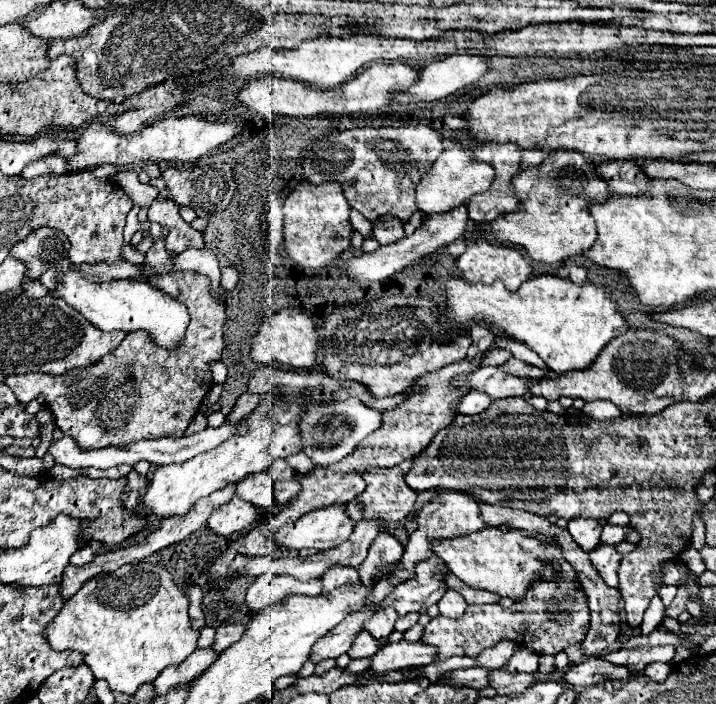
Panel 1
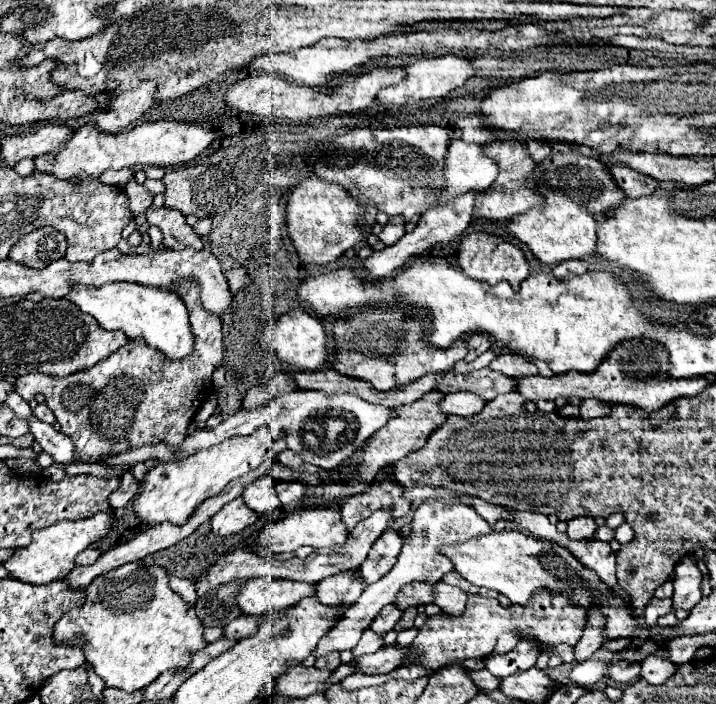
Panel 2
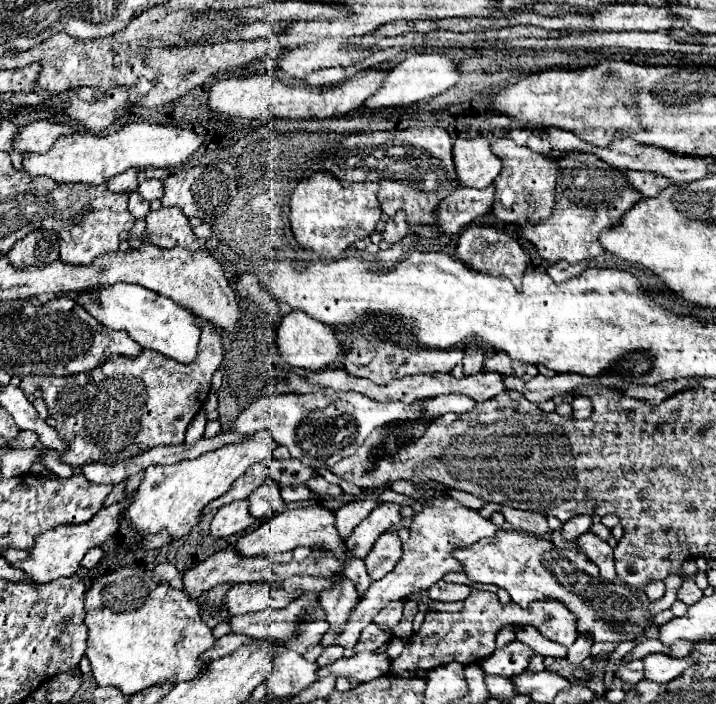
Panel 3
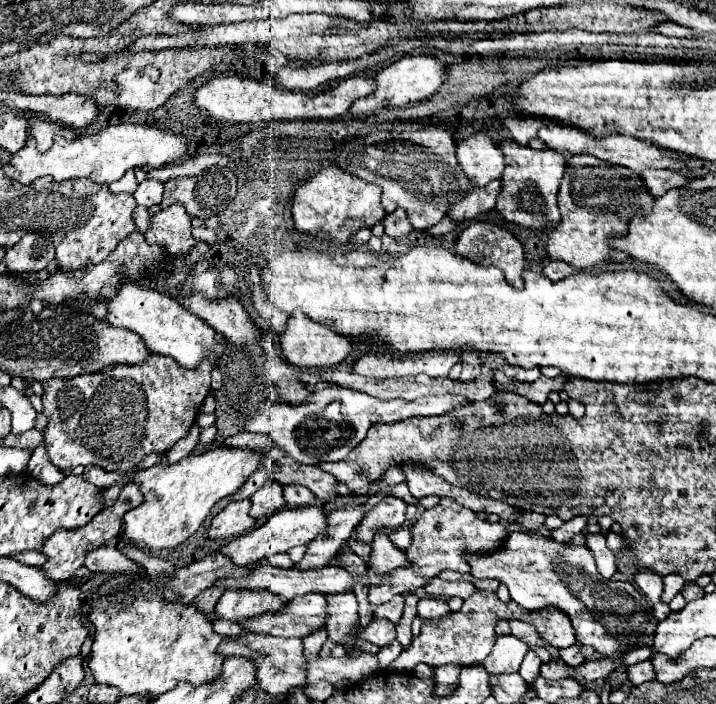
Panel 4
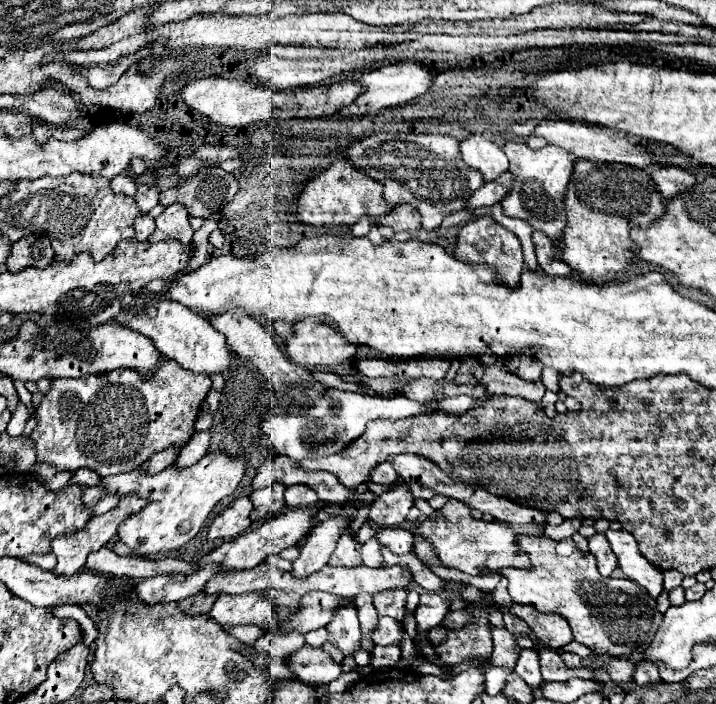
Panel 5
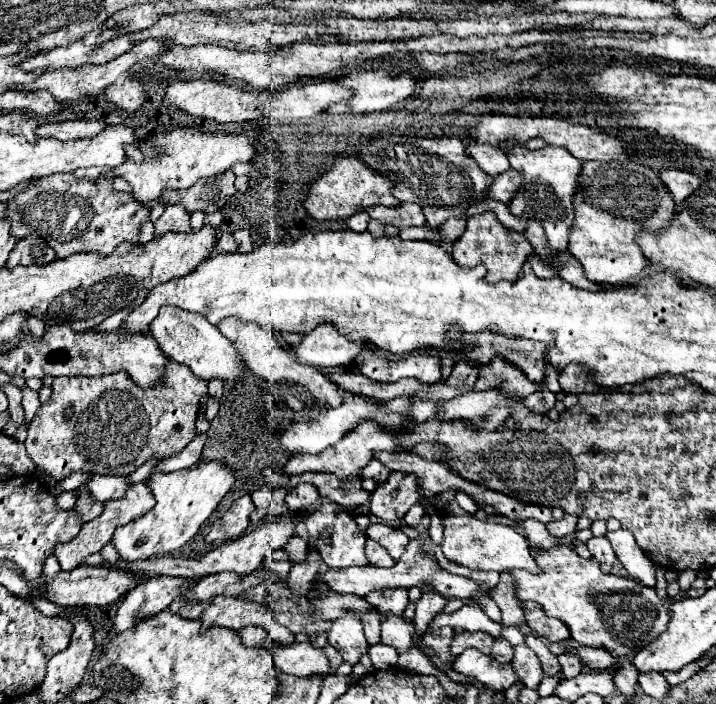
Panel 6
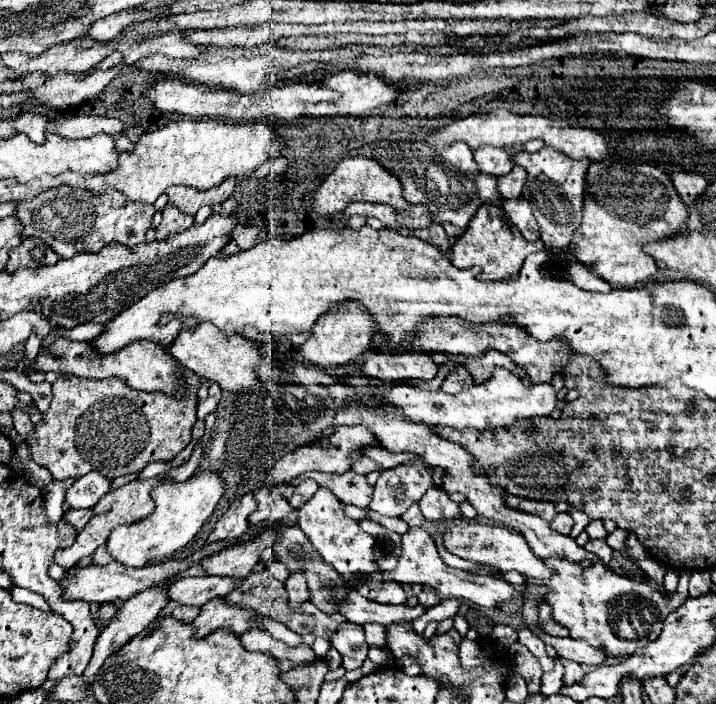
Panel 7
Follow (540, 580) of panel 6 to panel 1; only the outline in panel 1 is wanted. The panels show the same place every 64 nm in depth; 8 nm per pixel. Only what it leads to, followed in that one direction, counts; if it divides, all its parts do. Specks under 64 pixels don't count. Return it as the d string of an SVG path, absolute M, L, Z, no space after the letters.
M486 526L476 534L432 540L430 548L448 564L450 572L456 574L462 582L470 584L472 588L482 588L500 596L510 596L514 600L522 600L530 584L538 578L554 578L554 574L558 574L562 578L578 582L574 568L564 560L562 550L556 544L546 544L518 530L504 532L496 526Z

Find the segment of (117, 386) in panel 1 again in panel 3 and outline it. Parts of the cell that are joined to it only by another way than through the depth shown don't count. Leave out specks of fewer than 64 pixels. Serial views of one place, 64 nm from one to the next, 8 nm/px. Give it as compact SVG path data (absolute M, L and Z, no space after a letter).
M196 316L196 324L200 324L200 352L192 364L180 364L172 358L166 358L160 352L152 352L148 348L140 350L140 356L114 356L106 360L106 364L96 366L92 372L82 372L66 378L56 376L40 376L30 374L21 379L19 388L26 395L35 390L42 390L42 398L48 406L50 416L56 420L56 432L68 442L68 452L60 456L62 462L70 466L82 466L92 462L118 464L130 460L154 446L178 446L184 442L184 434L194 414L204 408L204 400L210 392L210 374L214 374L222 362L222 342L220 332L208 320L200 320Z

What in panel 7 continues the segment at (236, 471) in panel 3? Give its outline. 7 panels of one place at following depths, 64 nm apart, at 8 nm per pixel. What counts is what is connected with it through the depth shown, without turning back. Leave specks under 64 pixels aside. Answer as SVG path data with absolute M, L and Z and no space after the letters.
M206 470L196 472L186 482L174 482L170 478L162 478L160 484L152 490L152 498L156 500L156 508L150 516L140 522L120 526L110 534L108 552L112 558L124 566L142 568L148 562L160 562L176 550L182 550L202 528L204 520L214 512L218 500L226 490L224 480L218 472Z

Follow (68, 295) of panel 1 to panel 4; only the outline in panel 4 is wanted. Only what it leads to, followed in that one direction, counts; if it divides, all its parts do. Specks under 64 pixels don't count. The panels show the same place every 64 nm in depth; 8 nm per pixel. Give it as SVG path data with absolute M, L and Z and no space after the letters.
M124 282L116 296L108 300L108 316L104 322L138 334L150 352L170 356L184 368L196 368L204 358L218 358L224 352L224 340L204 320L188 312L174 298L136 282Z

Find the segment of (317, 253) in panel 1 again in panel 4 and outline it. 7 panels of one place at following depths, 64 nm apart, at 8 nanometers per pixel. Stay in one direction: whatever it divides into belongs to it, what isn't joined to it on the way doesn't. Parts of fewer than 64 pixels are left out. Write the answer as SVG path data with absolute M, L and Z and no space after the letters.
M336 166L320 170L314 178L302 184L292 202L292 218L298 232L316 236L318 232L328 234L328 242L334 246L344 246L360 228L372 228L378 224L386 212L380 204L380 186L364 182L348 172L342 172Z

